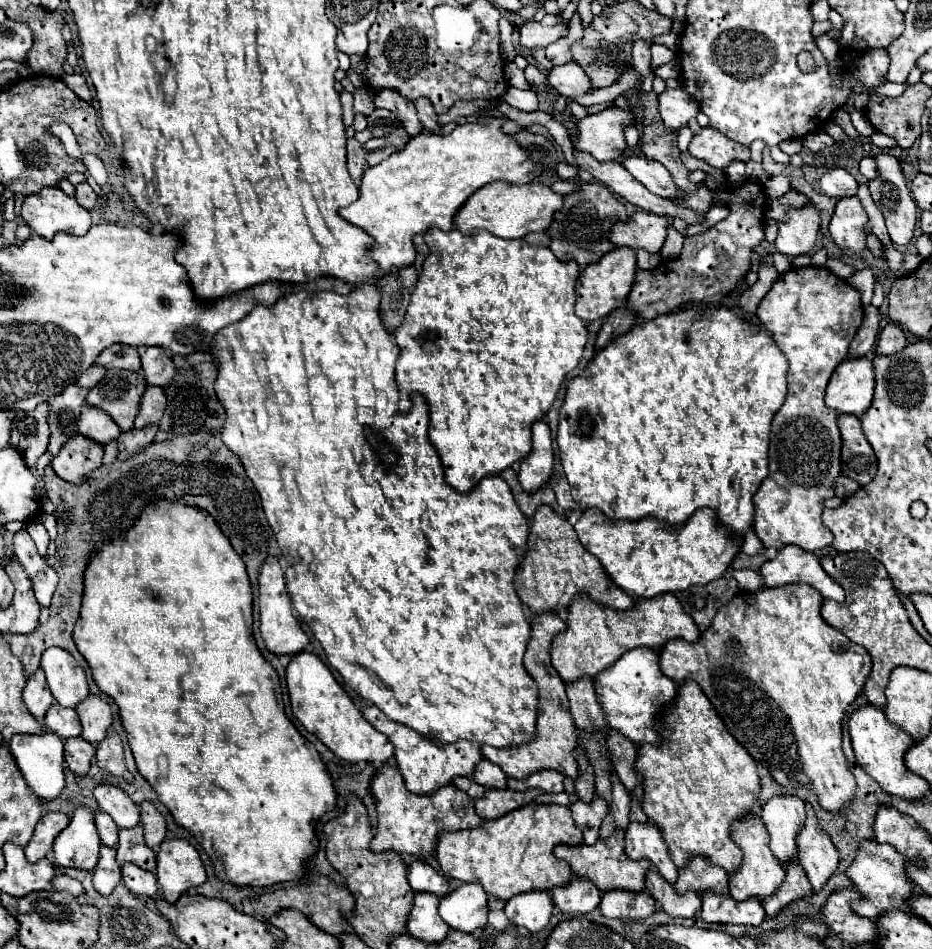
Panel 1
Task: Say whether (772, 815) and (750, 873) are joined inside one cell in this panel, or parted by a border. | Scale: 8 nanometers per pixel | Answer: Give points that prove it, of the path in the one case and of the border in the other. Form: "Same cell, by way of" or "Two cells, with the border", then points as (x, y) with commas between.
Two cells, with the border (759, 812), (762, 821), (765, 823), (767, 832), (770, 836), (769, 846), (771, 852), (773, 852), (773, 854), (777, 856), (778, 861), (785, 866)

